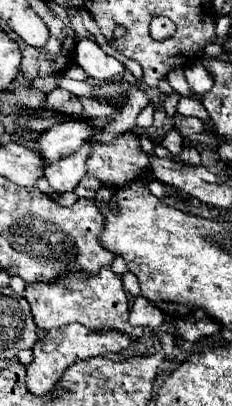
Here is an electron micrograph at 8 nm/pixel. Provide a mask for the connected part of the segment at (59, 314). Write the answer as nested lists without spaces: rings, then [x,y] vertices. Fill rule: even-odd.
[[[101,270],[97,276],[85,278],[83,274],[65,276],[61,280],[55,280],[51,284],[29,284],[25,288],[25,300],[31,304],[31,314],[35,318],[35,324],[39,330],[53,330],[71,322],[79,322],[87,326],[93,332],[105,332],[105,330],[119,330],[133,338],[139,338],[143,334],[143,328],[133,328],[129,320],[129,302],[127,294],[123,290],[123,282],[113,272]]]

